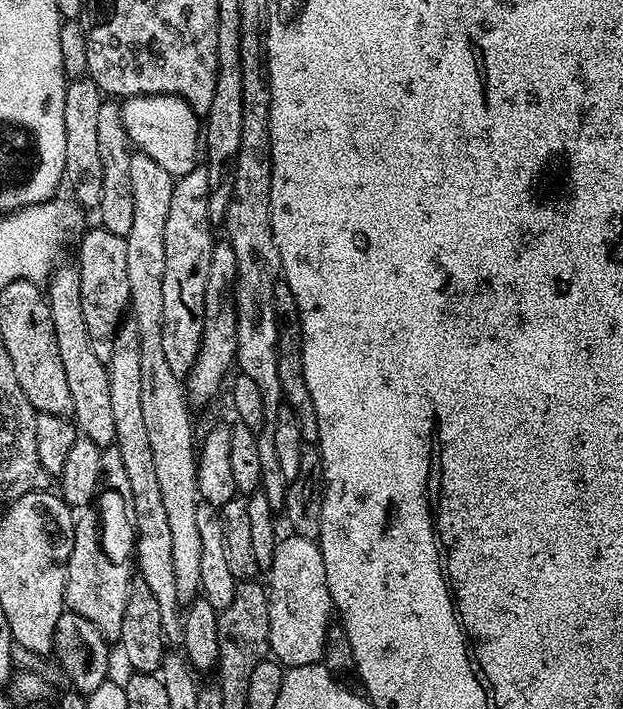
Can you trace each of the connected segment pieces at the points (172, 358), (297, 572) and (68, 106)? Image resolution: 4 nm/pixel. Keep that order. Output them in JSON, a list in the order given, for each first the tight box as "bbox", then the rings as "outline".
[{"bbox":[162,166,214,378],"outline":[[[197,166],[190,174],[179,177],[172,185],[170,194],[170,214],[166,214],[166,270],[162,274],[162,350],[166,350],[166,362],[170,370],[181,378],[187,376],[202,342],[204,329],[204,295],[206,278],[210,278],[210,258],[212,257],[213,221],[208,219],[208,196],[214,190],[213,177],[209,169]]]},{"bbox":[266,534,334,668],"outline":[[[288,534],[285,540],[283,537],[276,545],[266,576],[271,655],[288,668],[321,663],[324,643],[328,641],[328,619],[333,619],[334,609],[319,543],[295,534]]]},{"bbox":[64,78,106,209],"outline":[[[76,78],[66,90],[64,121],[66,122],[66,166],[64,175],[72,183],[75,203],[81,209],[99,209],[102,198],[102,158],[98,154],[98,110],[106,103],[105,93],[91,78]]]}]

